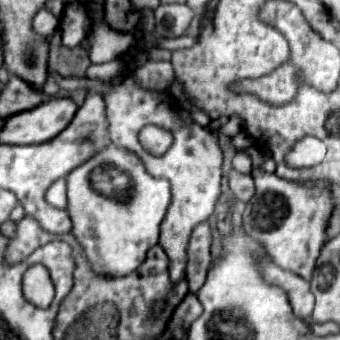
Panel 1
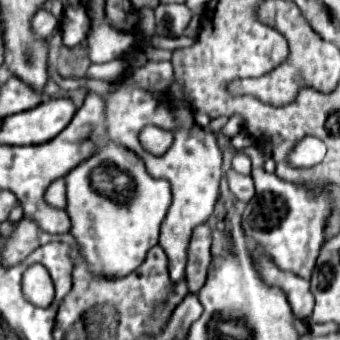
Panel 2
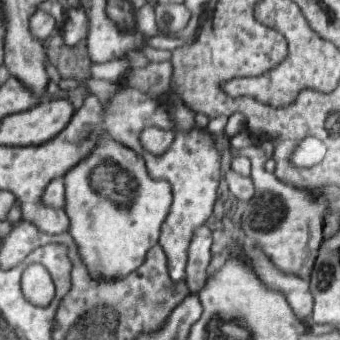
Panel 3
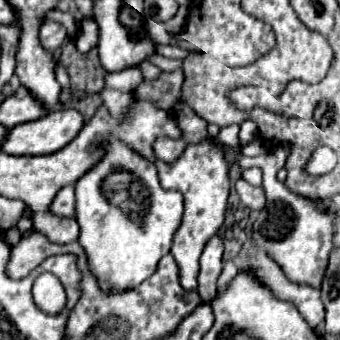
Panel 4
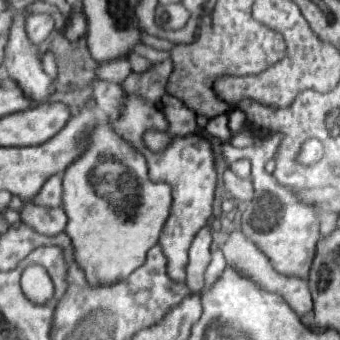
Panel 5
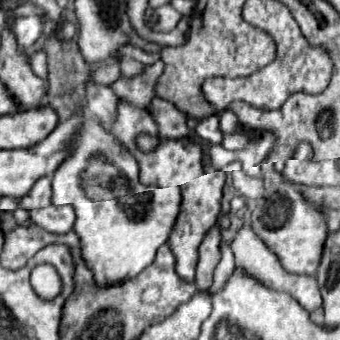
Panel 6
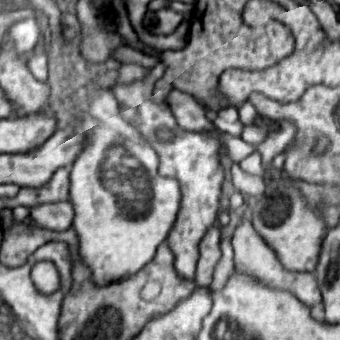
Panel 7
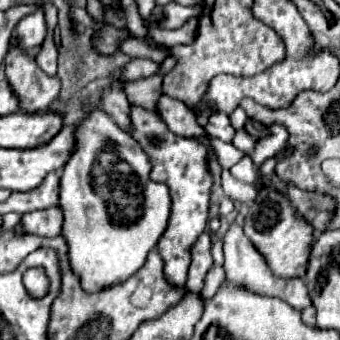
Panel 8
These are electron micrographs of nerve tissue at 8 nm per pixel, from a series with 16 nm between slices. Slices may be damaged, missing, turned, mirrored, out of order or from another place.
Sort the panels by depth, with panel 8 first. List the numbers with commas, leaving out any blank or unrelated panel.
8, 7, 6, 5, 4, 3, 2, 1

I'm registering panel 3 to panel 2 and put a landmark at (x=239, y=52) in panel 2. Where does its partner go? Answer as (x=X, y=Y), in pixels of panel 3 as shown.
(x=239, y=52)

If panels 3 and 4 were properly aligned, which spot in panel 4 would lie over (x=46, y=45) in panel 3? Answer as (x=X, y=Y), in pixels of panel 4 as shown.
(x=58, y=54)

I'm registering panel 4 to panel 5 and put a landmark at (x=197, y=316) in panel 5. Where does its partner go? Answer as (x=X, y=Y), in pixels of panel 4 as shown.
(x=209, y=325)

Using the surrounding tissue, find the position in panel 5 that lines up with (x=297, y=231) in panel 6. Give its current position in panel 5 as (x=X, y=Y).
(x=288, y=233)

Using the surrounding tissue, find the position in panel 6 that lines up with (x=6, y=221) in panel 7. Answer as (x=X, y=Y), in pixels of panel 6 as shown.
(x=6, y=225)

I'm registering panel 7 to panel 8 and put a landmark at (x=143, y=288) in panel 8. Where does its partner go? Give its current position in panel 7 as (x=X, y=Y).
(x=152, y=282)

